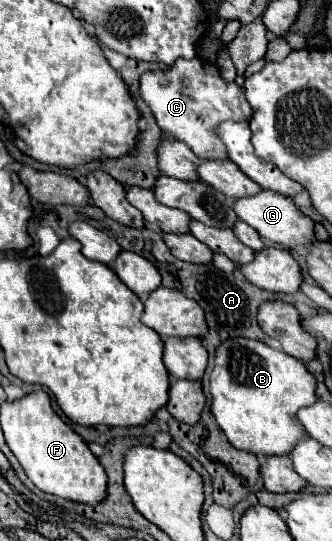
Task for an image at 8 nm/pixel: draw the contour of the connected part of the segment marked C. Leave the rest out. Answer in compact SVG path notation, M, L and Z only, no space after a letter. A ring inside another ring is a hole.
M193 58L191 62L179 60L167 72L145 72L139 80L139 90L141 98L151 108L161 132L185 142L201 160L227 158L223 142L213 132L215 124L223 120L249 120L253 112L243 96L243 90L235 82L223 82L217 66L201 62L199 58ZM187 80L191 82L191 88Z

